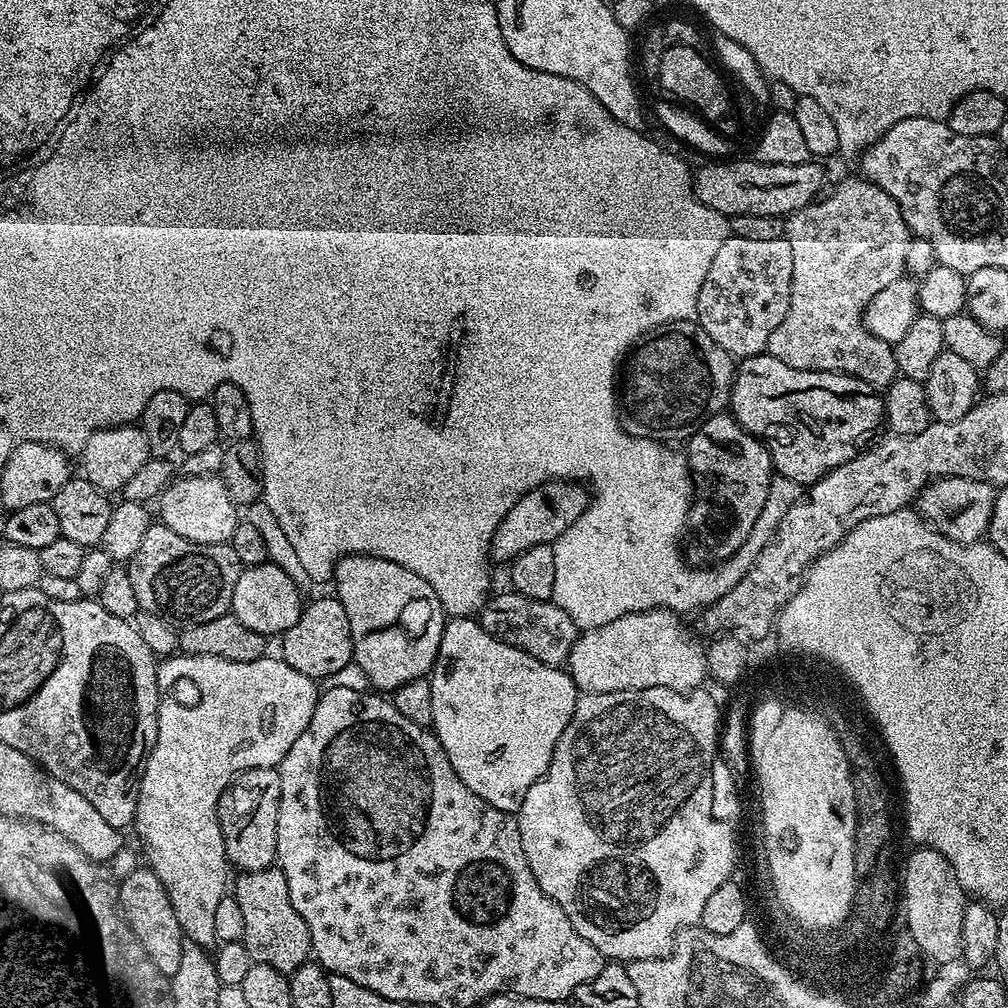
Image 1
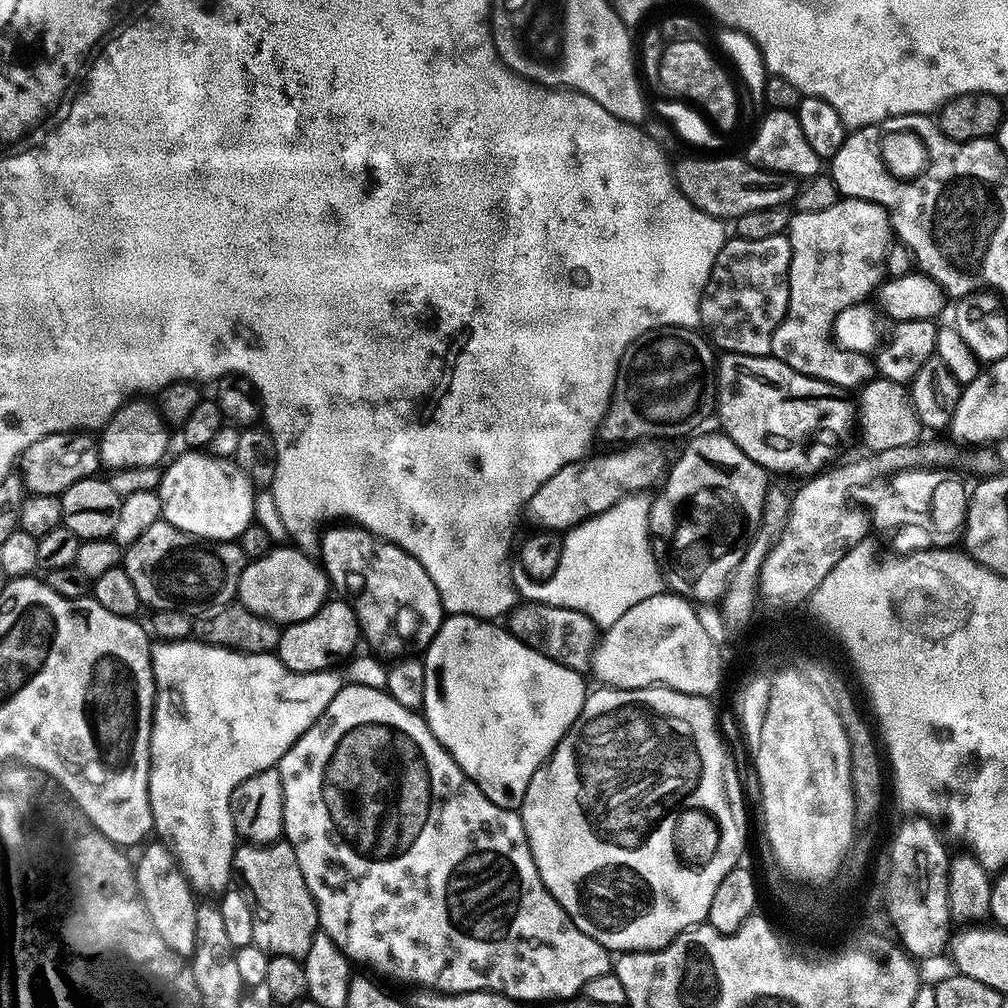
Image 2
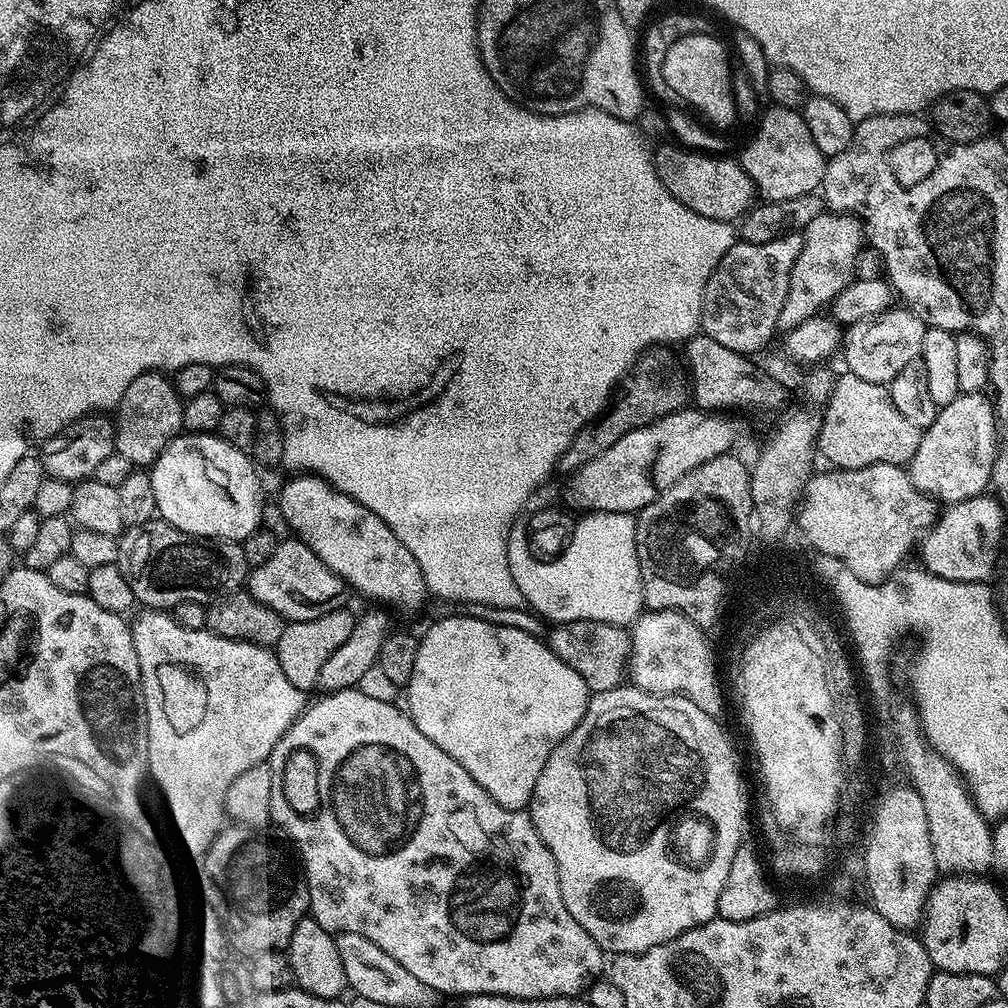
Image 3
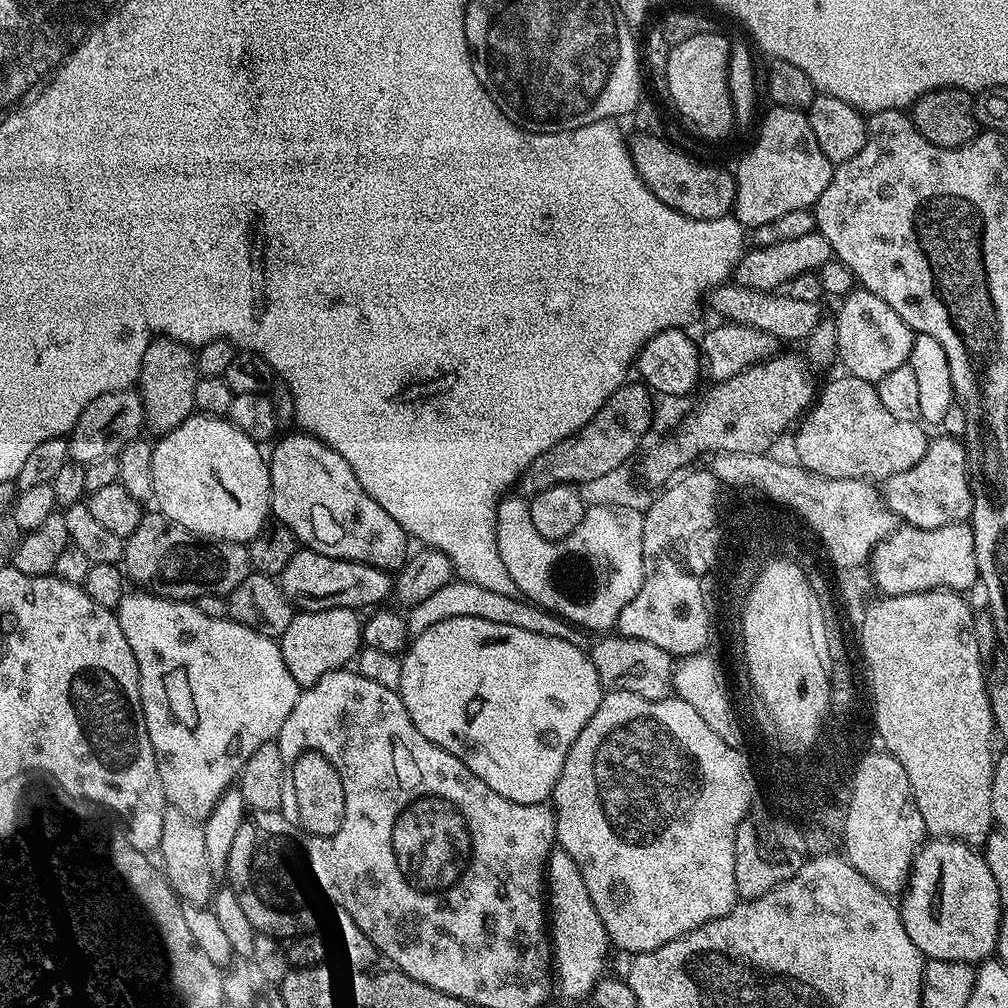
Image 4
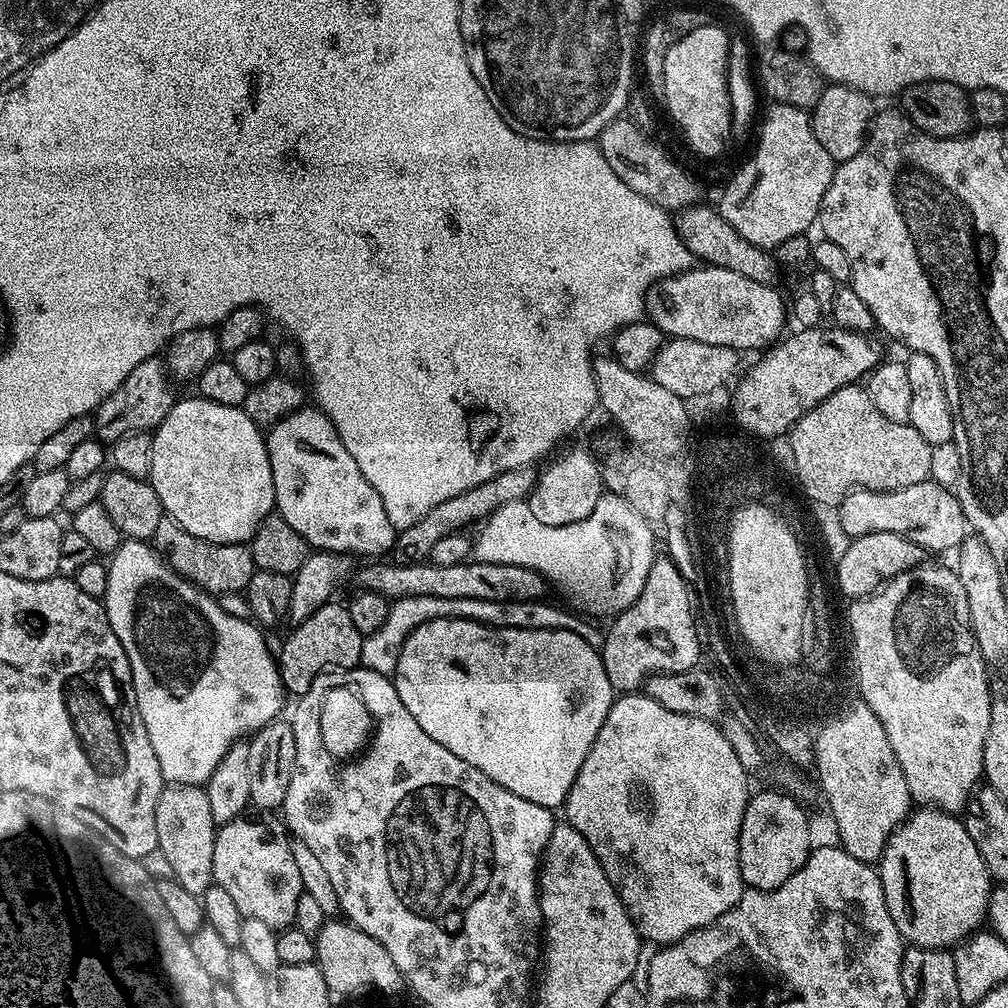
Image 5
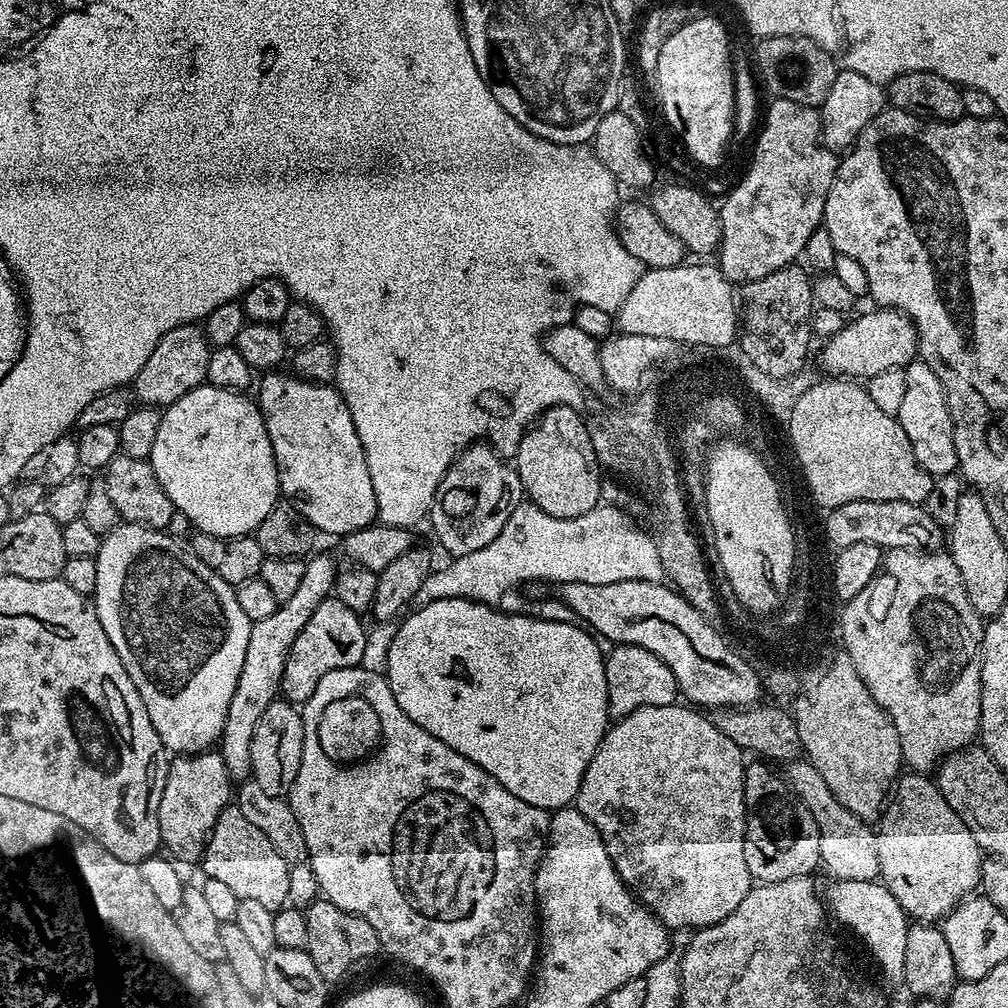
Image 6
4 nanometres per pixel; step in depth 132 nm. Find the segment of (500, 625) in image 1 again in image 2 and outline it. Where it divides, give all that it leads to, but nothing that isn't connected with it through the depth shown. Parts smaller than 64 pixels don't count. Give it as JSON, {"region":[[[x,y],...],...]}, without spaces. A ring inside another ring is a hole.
{"region":[[[520,602],[508,613],[506,627],[508,631],[514,634],[514,638],[518,638],[526,646],[538,650],[538,654],[542,654],[546,658],[550,658],[570,670],[584,674],[591,669],[592,655],[596,653],[598,645],[598,625],[589,616],[582,614],[578,610],[531,602]]]}

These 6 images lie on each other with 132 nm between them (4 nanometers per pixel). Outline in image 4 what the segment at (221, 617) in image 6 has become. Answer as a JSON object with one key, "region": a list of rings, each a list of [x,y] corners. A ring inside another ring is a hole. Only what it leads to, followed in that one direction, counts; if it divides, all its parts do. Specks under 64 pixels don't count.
{"region":[[[143,590],[129,591],[122,598],[118,609],[122,634],[126,634],[126,642],[130,642],[130,650],[138,662],[138,674],[140,675],[140,701],[146,718],[146,730],[150,734],[150,742],[154,746],[158,774],[162,778],[162,790],[165,801],[175,811],[181,812],[190,820],[202,822],[214,810],[218,798],[227,788],[237,783],[240,771],[244,763],[258,750],[258,746],[271,744],[279,737],[286,718],[290,718],[290,710],[298,702],[301,694],[301,686],[294,682],[290,670],[286,670],[286,662],[282,662],[279,643],[273,637],[263,636],[246,626],[237,624],[235,620],[219,620],[218,618],[206,618],[202,610],[196,608],[195,603],[186,600],[170,600],[163,596],[153,596],[152,593]]]}

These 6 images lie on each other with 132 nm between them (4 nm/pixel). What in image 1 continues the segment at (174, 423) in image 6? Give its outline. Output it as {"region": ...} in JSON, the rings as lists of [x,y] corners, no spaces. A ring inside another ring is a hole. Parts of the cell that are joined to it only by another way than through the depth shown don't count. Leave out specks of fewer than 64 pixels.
{"region":[[[184,476],[173,479],[158,497],[159,519],[170,530],[199,544],[222,544],[231,541],[238,523],[237,505],[233,504],[224,481],[216,476]]]}

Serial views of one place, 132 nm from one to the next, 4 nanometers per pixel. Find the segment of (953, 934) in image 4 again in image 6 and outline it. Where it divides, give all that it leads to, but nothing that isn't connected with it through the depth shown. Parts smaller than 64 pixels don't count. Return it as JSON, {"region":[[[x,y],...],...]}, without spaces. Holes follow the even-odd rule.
{"region":[[[913,771],[901,775],[895,781],[875,834],[879,879],[913,921],[943,921],[961,900],[980,888],[982,853],[978,842],[966,830],[966,822],[950,810],[950,802],[942,798],[935,779]]]}

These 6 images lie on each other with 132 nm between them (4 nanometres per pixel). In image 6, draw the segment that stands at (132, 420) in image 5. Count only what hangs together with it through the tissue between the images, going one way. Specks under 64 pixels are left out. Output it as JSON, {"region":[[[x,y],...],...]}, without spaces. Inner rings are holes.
{"region":[[[183,324],[170,330],[154,346],[154,354],[138,370],[134,381],[134,396],[141,405],[161,410],[178,402],[182,394],[199,388],[208,379],[206,366],[210,362],[210,345],[204,337],[203,327],[196,324]]]}

